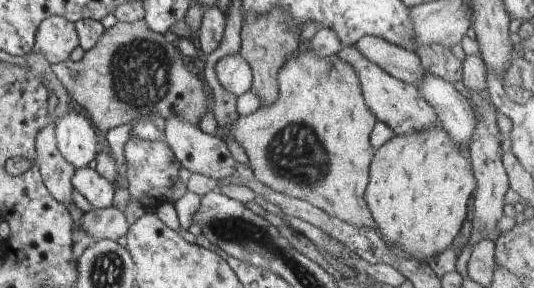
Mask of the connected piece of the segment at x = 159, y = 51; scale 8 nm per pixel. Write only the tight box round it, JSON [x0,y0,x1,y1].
[50,18,208,133]

